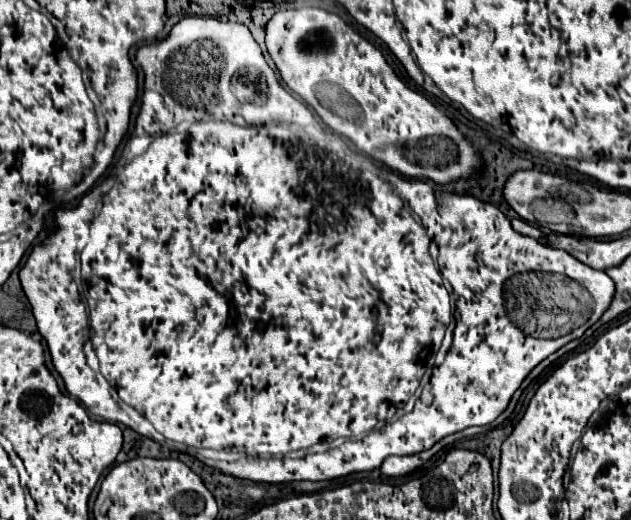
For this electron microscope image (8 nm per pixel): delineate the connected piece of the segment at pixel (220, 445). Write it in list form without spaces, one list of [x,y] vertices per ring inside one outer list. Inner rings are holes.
[[[187,16],[187,18],[183,18],[183,20],[179,20],[179,22],[177,22],[177,24],[175,24],[175,26],[173,26],[173,30],[171,30],[171,32],[169,32],[169,36],[167,36],[167,38],[165,38],[165,40],[161,40],[161,42],[155,42],[155,44],[147,44],[147,46],[141,46],[141,48],[139,48],[139,50],[137,50],[137,62],[139,62],[139,66],[141,66],[141,68],[143,68],[143,72],[145,72],[145,92],[143,92],[143,104],[141,104],[141,112],[139,112],[139,116],[137,116],[137,120],[135,120],[135,130],[133,130],[133,134],[131,134],[131,138],[147,138],[147,140],[153,140],[153,142],[151,142],[151,146],[149,146],[149,148],[147,148],[147,152],[145,152],[145,154],[141,154],[141,156],[137,156],[137,158],[133,158],[133,160],[131,160],[131,162],[129,162],[129,164],[127,164],[127,166],[125,166],[125,168],[123,168],[123,172],[121,172],[121,174],[119,174],[119,176],[117,176],[117,180],[115,180],[115,186],[113,186],[113,188],[111,188],[111,190],[109,190],[109,192],[107,192],[107,194],[105,194],[105,196],[103,196],[103,192],[101,192],[101,190],[99,190],[99,186],[95,186],[95,188],[93,188],[93,190],[89,190],[89,192],[87,192],[87,194],[85,194],[85,196],[83,196],[83,198],[81,198],[81,202],[79,202],[79,206],[77,206],[77,208],[73,208],[73,210],[59,210],[59,212],[57,212],[57,214],[55,214],[55,220],[59,220],[59,226],[61,226],[61,228],[59,228],[59,232],[57,232],[57,234],[55,234],[55,236],[51,236],[51,238],[49,238],[49,240],[45,240],[45,242],[43,242],[43,244],[39,244],[39,246],[35,246],[35,248],[33,248],[33,250],[31,250],[31,254],[29,254],[29,258],[27,258],[27,262],[25,262],[25,266],[23,266],[23,268],[21,268],[21,270],[19,270],[19,278],[21,278],[21,284],[23,284],[23,290],[25,290],[25,294],[27,294],[27,298],[29,298],[29,302],[31,302],[31,308],[33,308],[33,316],[35,316],[35,320],[37,320],[37,328],[39,328],[39,332],[41,332],[41,336],[43,336],[43,338],[45,338],[45,340],[47,340],[47,346],[49,346],[49,352],[51,352],[51,358],[53,358],[53,366],[55,366],[55,368],[57,368],[57,372],[59,372],[59,374],[61,374],[61,378],[63,378],[63,382],[65,382],[65,388],[67,388],[67,392],[69,392],[69,394],[71,394],[71,396],[75,396],[75,398],[77,398],[77,400],[79,400],[79,402],[83,402],[83,404],[85,404],[85,406],[87,406],[87,410],[89,410],[89,412],[91,412],[91,414],[93,414],[93,416],[101,416],[101,418],[103,418],[103,420],[107,420],[107,422],[123,422],[123,424],[125,424],[125,426],[129,426],[129,428],[133,428],[133,430],[135,430],[135,432],[137,432],[137,433],[138,433],[138,434],[140,434],[140,435],[141,435],[141,436],[145,436],[145,437],[148,437],[148,438],[151,438],[151,439],[153,439],[153,433],[154,433],[154,432],[153,432],[153,431],[152,431],[152,430],[153,430],[153,426],[155,426],[155,430],[157,430],[157,434],[159,434],[159,432],[161,432],[161,434],[163,434],[163,436],[167,436],[167,438],[165,438],[165,440],[171,440],[171,442],[179,442],[179,444],[185,444],[185,446],[177,446],[177,448],[185,448],[185,450],[187,450],[187,451],[185,451],[185,452],[186,452],[186,453],[188,453],[188,454],[190,454],[190,455],[193,455],[193,456],[194,456],[194,457],[196,457],[196,458],[197,458],[197,459],[199,459],[199,460],[200,460],[200,461],[201,461],[201,462],[205,462],[205,464],[209,464],[209,466],[213,466],[213,468],[217,468],[217,470],[221,470],[221,472],[225,472],[225,474],[231,474],[231,476],[237,476],[237,478],[247,478],[247,480],[255,480],[255,482],[293,482],[293,480],[311,480],[311,482],[317,482],[317,480],[331,480],[331,478],[339,478],[339,476],[347,476],[347,474],[351,474],[351,472],[369,472],[369,470],[375,470],[375,468],[379,468],[379,466],[381,466],[381,462],[383,462],[383,460],[385,460],[385,458],[387,458],[387,456],[393,456],[393,454],[399,454],[399,456],[407,456],[407,454],[419,454],[419,452],[423,452],[423,450],[429,450],[429,448],[431,448],[431,446],[433,446],[433,444],[437,444],[437,442],[439,442],[439,440],[441,440],[441,438],[445,438],[445,436],[449,436],[449,434],[455,434],[455,432],[459,432],[459,430],[465,430],[465,428],[469,428],[469,426],[483,426],[483,424],[491,424],[491,422],[493,422],[493,420],[495,420],[495,418],[497,418],[497,416],[499,416],[499,414],[501,414],[501,412],[503,412],[503,410],[505,410],[505,408],[507,408],[507,404],[509,404],[509,400],[511,400],[511,396],[513,396],[513,394],[515,394],[515,390],[517,390],[517,388],[519,388],[519,386],[521,386],[521,382],[523,382],[523,380],[525,380],[525,376],[527,376],[527,374],[529,374],[529,372],[531,372],[531,370],[533,370],[533,368],[535,368],[535,366],[537,366],[537,364],[539,364],[539,362],[541,362],[541,360],[545,360],[545,358],[547,358],[547,356],[549,356],[549,354],[553,354],[553,352],[557,352],[557,350],[559,350],[559,348],[561,348],[561,346],[565,346],[565,344],[567,344],[567,342],[571,342],[571,340],[575,340],[575,338],[579,338],[579,336],[581,336],[581,334],[583,334],[583,332],[585,332],[585,330],[587,330],[587,328],[589,328],[589,326],[593,326],[593,324],[595,324],[595,322],[597,322],[597,320],[599,320],[599,318],[601,318],[601,316],[603,316],[603,314],[605,314],[605,310],[607,310],[607,308],[609,308],[609,304],[611,304],[611,300],[613,300],[613,294],[615,294],[615,282],[613,282],[613,280],[611,280],[611,278],[609,278],[609,276],[607,276],[607,274],[605,274],[605,272],[599,272],[599,270],[593,270],[593,268],[589,268],[589,266],[585,266],[585,264],[583,264],[583,262],[579,262],[579,260],[577,260],[577,258],[573,258],[573,256],[571,256],[571,254],[569,254],[569,252],[565,252],[565,250],[555,250],[555,248],[551,248],[551,246],[547,246],[547,244],[541,244],[541,242],[537,242],[537,240],[533,240],[533,238],[527,238],[527,236],[521,236],[521,234],[515,234],[515,232],[513,232],[513,228],[511,228],[511,222],[509,222],[509,220],[507,220],[507,216],[505,216],[505,214],[503,214],[503,212],[501,212],[501,210],[499,210],[499,208],[495,208],[495,206],[491,206],[491,204],[485,204],[485,202],[481,202],[481,200],[477,200],[477,198],[473,198],[473,196],[457,196],[457,194],[435,194],[435,192],[433,192],[433,190],[431,190],[431,186],[429,186],[429,184],[427,184],[427,182],[419,182],[419,180],[417,180],[417,182],[415,182],[415,180],[413,180],[413,182],[409,182],[409,188],[407,188],[407,192],[405,192],[405,196],[403,196],[403,200],[407,200],[407,208],[409,208],[409,210],[411,210],[411,212],[413,212],[413,214],[417,214],[417,216],[423,216],[423,226],[425,226],[425,228],[427,228],[427,230],[429,230],[429,232],[433,232],[433,240],[435,240],[435,244],[437,244],[437,248],[439,248],[439,268],[441,268],[441,272],[447,272],[447,282],[449,282],[449,284],[451,284],[451,288],[453,288],[453,294],[455,294],[455,296],[457,296],[457,300],[455,300],[455,323],[450,323],[450,324],[449,324],[449,322],[451,322],[451,298],[449,298],[449,292],[447,292],[447,290],[445,290],[445,286],[443,286],[443,278],[441,278],[441,274],[439,274],[439,270],[437,270],[437,266],[435,266],[435,262],[433,262],[433,260],[431,260],[431,256],[429,256],[429,252],[427,252],[427,248],[429,248],[429,242],[431,242],[431,240],[429,240],[429,236],[427,236],[427,234],[425,234],[425,228],[423,228],[423,226],[421,226],[421,224],[417,224],[417,222],[415,222],[415,220],[413,220],[413,216],[411,216],[411,212],[407,212],[407,208],[403,208],[403,200],[399,200],[399,196],[397,196],[397,194],[395,194],[395,192],[393,192],[393,188],[391,188],[391,186],[389,186],[389,182],[387,182],[387,178],[385,178],[385,174],[383,174],[383,172],[381,172],[381,168],[377,168],[377,166],[375,166],[375,164],[373,164],[373,162],[371,162],[371,160],[369,160],[369,158],[367,158],[367,156],[365,156],[365,154],[361,154],[361,152],[360,152],[360,151],[359,151],[359,150],[357,150],[357,147],[356,147],[356,146],[355,146],[355,144],[353,144],[353,142],[351,142],[351,140],[349,140],[349,139],[346,139],[346,138],[342,138],[342,137],[341,137],[341,136],[339,136],[339,135],[338,135],[338,134],[335,134],[335,132],[332,132],[332,131],[331,131],[331,130],[330,130],[330,129],[329,129],[329,128],[327,128],[327,126],[326,126],[326,124],[325,124],[325,122],[323,122],[323,121],[322,121],[322,120],[321,120],[321,118],[319,118],[319,116],[317,116],[317,114],[316,114],[316,112],[315,112],[315,110],[313,110],[313,109],[312,109],[312,108],[310,108],[310,107],[309,107],[309,106],[307,106],[307,105],[309,105],[309,104],[307,104],[307,102],[305,102],[305,100],[303,100],[303,98],[301,98],[301,97],[300,97],[300,96],[299,96],[299,95],[296,95],[296,94],[295,94],[295,92],[293,92],[293,91],[292,91],[292,90],[291,90],[291,88],[289,88],[289,87],[288,87],[288,86],[287,86],[287,84],[285,84],[285,82],[283,82],[283,79],[282,79],[282,78],[281,78],[281,80],[279,80],[279,79],[278,79],[278,76],[277,76],[277,74],[276,74],[276,73],[275,73],[275,72],[273,72],[273,70],[271,70],[271,68],[269,68],[269,66],[267,66],[267,62],[265,62],[265,58],[263,58],[263,54],[261,54],[261,48],[259,48],[259,46],[257,46],[257,42],[255,42],[255,40],[253,40],[253,36],[251,36],[251,32],[249,32],[249,30],[247,30],[247,28],[245,28],[245,26],[243,26],[243,24],[233,24],[233,22],[219,22],[219,20],[215,20],[215,18],[197,18],[197,16],[191,16],[191,18],[189,18],[189,16]],[[183,122],[187,122],[187,128],[185,128],[185,132],[177,132],[177,128],[175,128],[175,126],[179,126],[179,124],[183,124]],[[231,204],[233,204],[233,212],[231,212],[231,214],[227,214],[227,216],[225,216],[225,214],[223,214],[223,216],[221,216],[221,224],[207,224],[207,226],[203,226],[203,228],[197,228],[197,232],[195,232],[195,234],[193,234],[193,232],[191,232],[191,236],[187,236],[187,238],[183,238],[183,240],[181,240],[181,246],[179,246],[179,248],[175,248],[175,250],[173,250],[173,254],[171,254],[171,262],[169,262],[169,264],[171,264],[171,266],[167,266],[167,256],[165,256],[165,254],[163,254],[163,252],[159,252],[159,250],[157,250],[157,246],[159,246],[159,244],[161,244],[161,242],[169,242],[169,240],[179,240],[179,236],[181,236],[181,234],[183,234],[183,230],[185,230],[185,226],[191,226],[191,224],[189,224],[189,214],[199,214],[199,220],[195,220],[195,224],[203,224],[203,220],[201,220],[201,218],[203,218],[203,214],[213,214],[213,212],[217,212],[217,210],[219,210],[219,208],[223,208],[223,206],[231,206]],[[81,238],[89,238],[89,244],[87,244],[87,246],[85,246],[85,248],[83,248],[83,252],[81,252],[81,266],[83,266],[83,272],[81,272],[81,278],[83,278],[83,286],[85,286],[85,296],[87,296],[87,304],[89,304],[89,306],[91,306],[91,340],[93,340],[93,348],[95,348],[95,352],[97,352],[97,358],[99,358],[99,368],[101,368],[101,372],[103,372],[103,374],[99,374],[99,372],[95,372],[95,370],[93,370],[93,368],[91,368],[91,366],[87,366],[87,360],[85,360],[85,354],[83,354],[83,346],[85,346],[85,342],[87,342],[87,340],[89,340],[89,318],[85,318],[85,304],[83,304],[83,302],[81,302],[81,294],[79,294],[79,290],[77,290],[77,284],[75,284],[75,280],[73,280],[73,276],[71,276],[71,262],[73,262],[73,258],[75,258],[75,256],[77,256],[77,254],[79,254],[79,250],[81,250],[81,246],[83,246],[83,242],[81,242]],[[521,272],[531,272],[531,276],[529,276],[529,284],[507,284],[507,288],[503,288],[503,284],[505,284],[505,282],[507,282],[507,280],[509,280],[509,278],[511,278],[511,276],[515,276],[515,274],[521,274]],[[535,272],[555,272],[555,274],[563,274],[563,276],[567,276],[567,278],[571,278],[571,280],[575,280],[575,282],[579,282],[579,284],[581,284],[581,286],[583,286],[583,288],[585,288],[585,290],[587,290],[587,292],[589,292],[589,294],[591,294],[591,302],[593,302],[593,304],[591,304],[591,316],[579,316],[579,318],[577,318],[577,322],[571,322],[571,324],[569,324],[569,330],[567,330],[567,324],[563,324],[563,320],[559,320],[559,312],[547,312],[547,276],[535,276]],[[433,358],[435,358],[435,365],[436,365],[436,366],[435,366],[435,368],[433,368],[433,374],[431,374],[431,380],[429,380],[429,384],[427,384],[427,386],[423,386],[423,392],[421,392],[421,396],[419,396],[419,400],[417,400],[417,402],[415,402],[415,408],[413,408],[413,410],[411,410],[411,412],[409,412],[409,414],[405,414],[405,416],[401,416],[401,418],[397,418],[397,420],[395,420],[395,422],[387,422],[387,424],[385,424],[385,426],[381,426],[381,428],[375,428],[375,426],[377,426],[377,424],[379,424],[379,422],[381,422],[381,420],[389,420],[389,418],[391,418],[391,416],[393,416],[393,414],[395,414],[395,410],[397,410],[397,406],[401,406],[401,404],[405,404],[405,402],[407,402],[407,400],[409,400],[409,398],[411,398],[411,396],[413,396],[413,394],[415,394],[415,390],[417,390],[417,386],[419,386],[419,382],[421,382],[421,378],[423,378],[423,374],[425,374],[425,370],[427,370],[427,368],[429,368],[429,366],[433,366]],[[137,410],[139,410],[139,412],[143,412],[143,414],[145,414],[145,416],[147,416],[147,420],[151,420],[151,424],[153,424],[153,426],[152,426],[152,425],[151,425],[151,424],[150,424],[150,423],[149,423],[149,421],[144,421],[144,423],[145,423],[145,424],[142,424],[142,422],[141,422],[141,415],[140,415],[140,414],[139,414],[139,412],[137,412]],[[263,444],[279,444],[279,448],[291,448],[291,450],[298,450],[298,451],[293,451],[293,452],[290,452],[290,453],[289,453],[289,456],[290,456],[290,457],[291,457],[291,458],[287,458],[287,456],[285,456],[285,454],[287,454],[287,452],[279,452],[279,456],[263,456]],[[209,450],[219,450],[219,452],[223,452],[223,454],[221,454],[221,456],[219,456],[219,458],[217,458],[217,460],[215,460],[215,458],[211,458],[211,456],[209,456]],[[225,454],[239,454],[239,458],[237,458],[237,460],[227,460],[227,458],[225,458]]]

